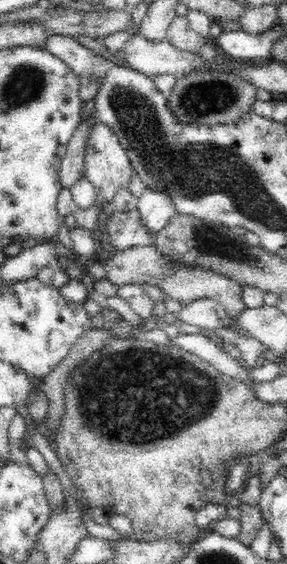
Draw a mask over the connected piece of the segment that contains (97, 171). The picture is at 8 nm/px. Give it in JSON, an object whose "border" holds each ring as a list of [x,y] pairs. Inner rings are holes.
{"border":[[[98,122],[87,144],[85,177],[94,185],[102,205],[112,202],[119,188],[128,188],[134,174],[126,149],[122,148],[114,130]]]}

